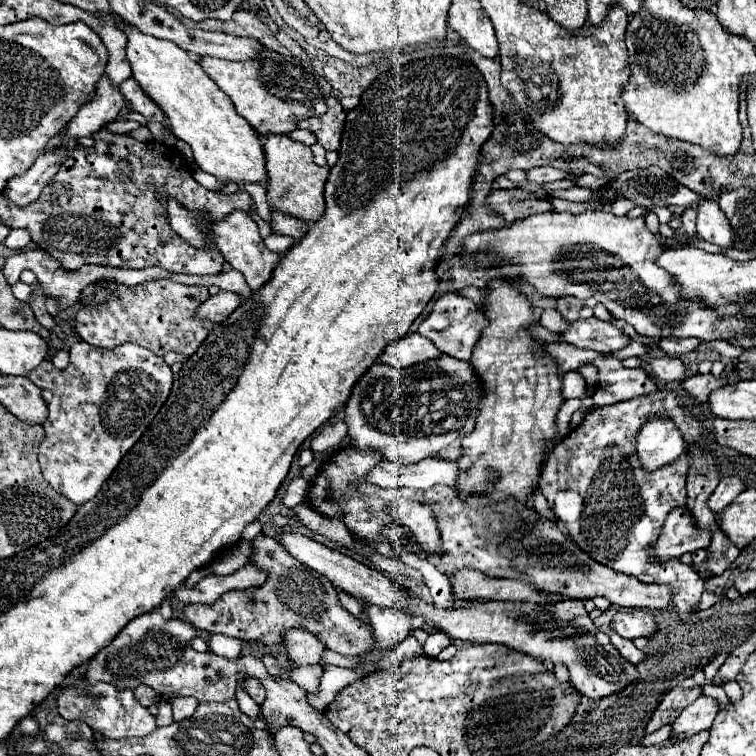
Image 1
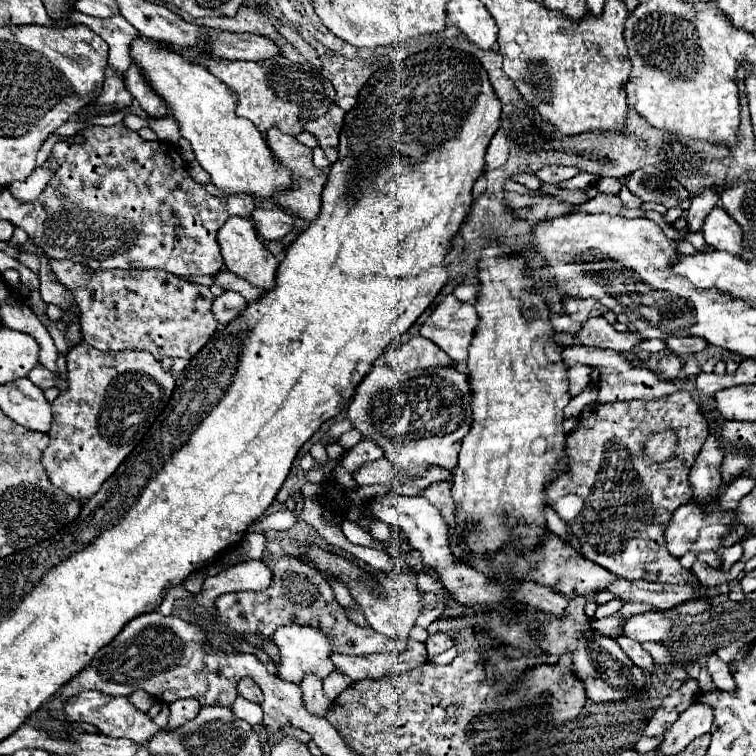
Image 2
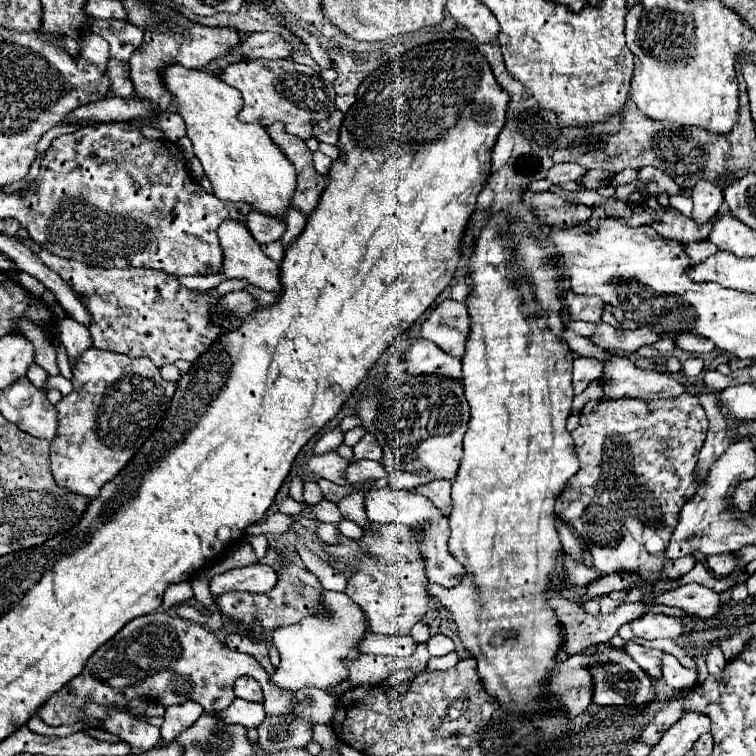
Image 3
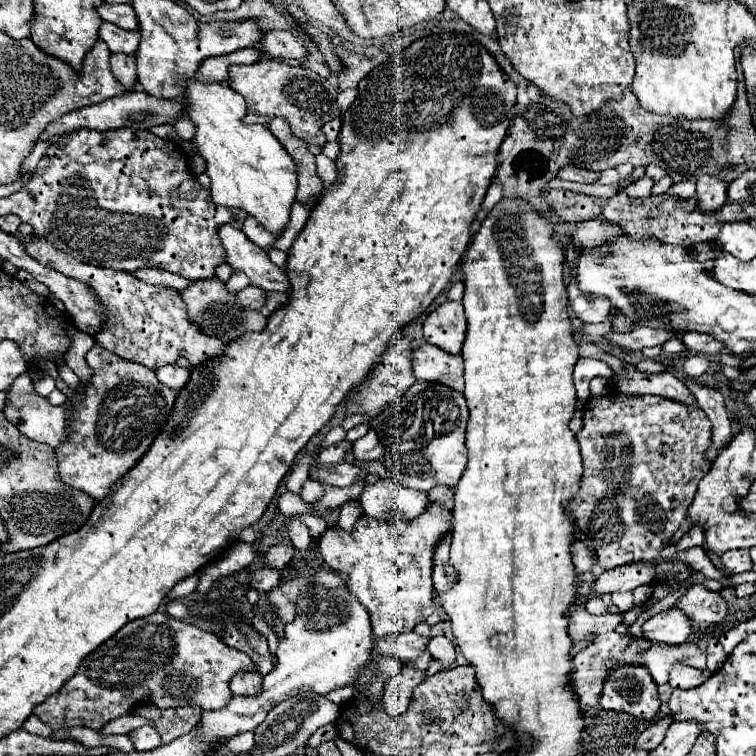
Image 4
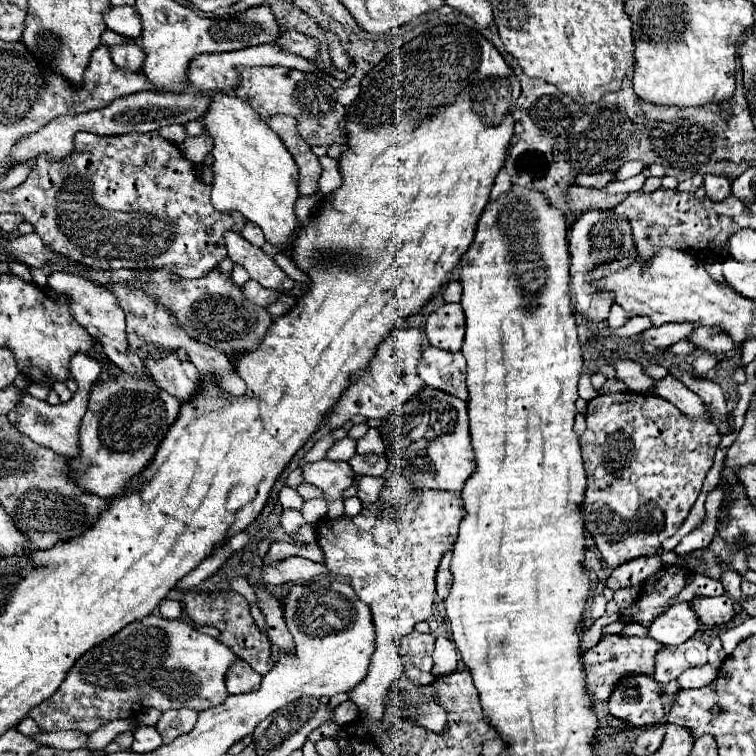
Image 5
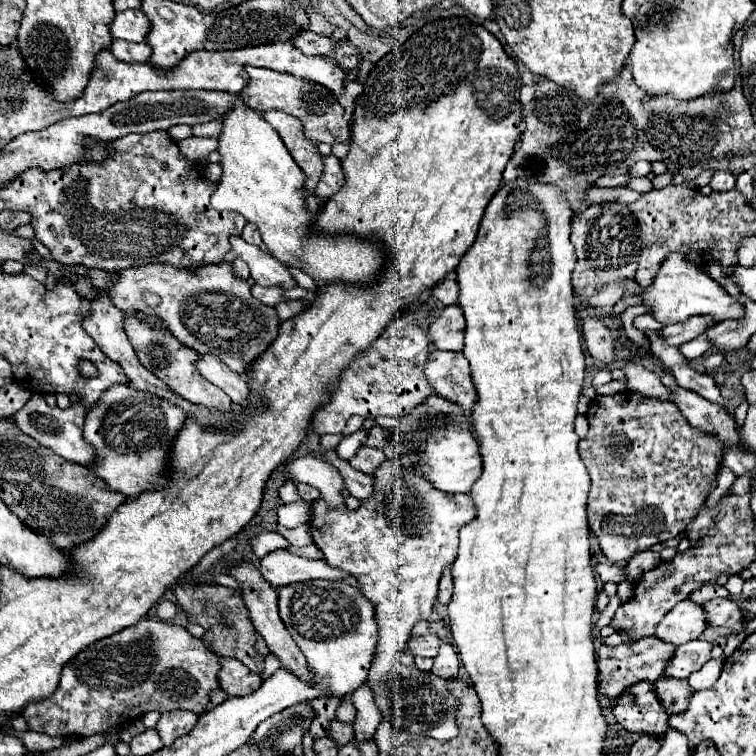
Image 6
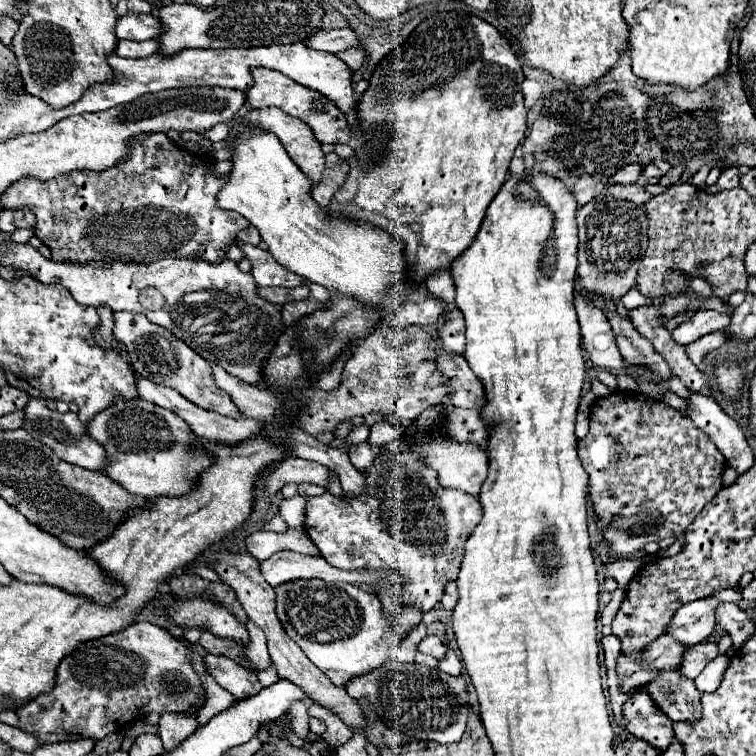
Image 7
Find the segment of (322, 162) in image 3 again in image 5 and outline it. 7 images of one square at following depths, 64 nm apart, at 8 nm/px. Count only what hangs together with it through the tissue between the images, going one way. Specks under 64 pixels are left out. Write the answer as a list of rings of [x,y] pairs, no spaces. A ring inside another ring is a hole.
[[[322,156],[320,166],[322,166],[322,176],[320,176],[320,182],[318,182],[320,192],[330,194],[342,184],[342,178],[340,178],[340,172],[338,172],[338,162],[328,158],[328,156]]]

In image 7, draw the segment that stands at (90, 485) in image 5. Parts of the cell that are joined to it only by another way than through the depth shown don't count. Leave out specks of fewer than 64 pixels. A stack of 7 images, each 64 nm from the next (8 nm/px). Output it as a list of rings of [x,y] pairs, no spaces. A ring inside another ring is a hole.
[[[122,398],[114,400],[110,404],[110,408],[104,412],[98,412],[86,424],[86,428],[88,428],[88,434],[92,436],[92,440],[102,444],[106,450],[108,466],[104,468],[104,474],[136,496],[156,498],[160,494],[164,494],[164,496],[186,494],[192,488],[192,484],[196,482],[198,472],[202,468],[210,466],[210,458],[204,452],[200,452],[196,448],[192,452],[192,432],[190,432],[188,424],[184,424],[184,420],[180,420],[180,416],[176,416],[174,412],[168,412],[166,408],[160,408],[144,398],[126,400],[126,402]]]

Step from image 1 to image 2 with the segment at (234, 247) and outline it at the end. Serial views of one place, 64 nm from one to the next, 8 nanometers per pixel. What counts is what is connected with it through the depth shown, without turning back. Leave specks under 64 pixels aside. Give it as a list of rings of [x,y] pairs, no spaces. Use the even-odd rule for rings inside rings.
[[[242,216],[228,218],[218,232],[218,244],[220,244],[220,250],[222,250],[222,258],[226,262],[226,268],[230,272],[242,276],[244,280],[248,280],[256,288],[262,288],[262,290],[274,288],[278,258],[272,252],[266,252],[262,240],[258,238],[256,226],[252,224],[250,218],[242,218]]]

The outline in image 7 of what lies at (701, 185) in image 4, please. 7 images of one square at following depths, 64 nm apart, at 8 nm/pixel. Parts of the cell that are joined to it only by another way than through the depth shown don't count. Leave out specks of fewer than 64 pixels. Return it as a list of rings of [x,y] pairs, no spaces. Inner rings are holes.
[[[724,168],[722,174],[720,174],[720,178],[718,178],[718,182],[716,182],[716,186],[724,190],[724,188],[734,188],[734,186],[738,186],[738,182],[740,182],[738,168]]]

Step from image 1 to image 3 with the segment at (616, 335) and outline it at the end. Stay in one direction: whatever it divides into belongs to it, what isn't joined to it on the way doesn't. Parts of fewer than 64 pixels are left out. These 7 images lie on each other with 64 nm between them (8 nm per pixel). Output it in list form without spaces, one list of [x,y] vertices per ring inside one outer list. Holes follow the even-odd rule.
[[[606,322],[596,324],[596,332],[590,336],[590,342],[614,352],[636,352],[640,346],[652,344],[658,340],[650,328],[636,328],[636,330],[616,330]]]

